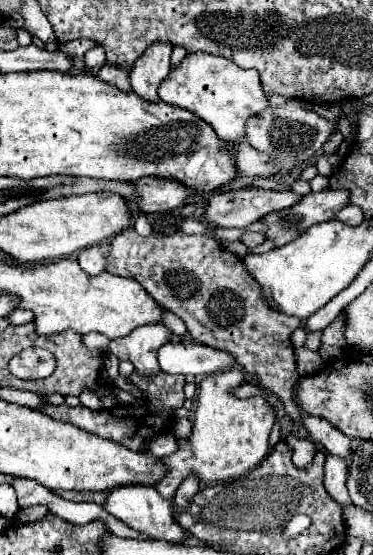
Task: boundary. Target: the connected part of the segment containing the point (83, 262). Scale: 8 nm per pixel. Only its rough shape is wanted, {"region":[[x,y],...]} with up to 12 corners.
{"region":[[100,246],[84,248],[78,254],[80,268],[96,276],[106,270]]}

